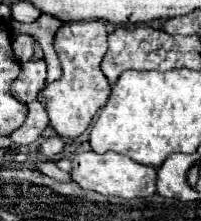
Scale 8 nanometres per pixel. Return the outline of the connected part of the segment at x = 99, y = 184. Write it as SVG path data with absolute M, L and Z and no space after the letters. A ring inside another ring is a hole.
M85 151L77 153L73 157L73 171L71 171L73 181L77 181L81 187L89 191L97 191L101 195L117 195L125 199L133 197L147 197L155 193L155 179L157 179L157 169L139 165L137 161L121 155L121 153L95 153L95 151Z

